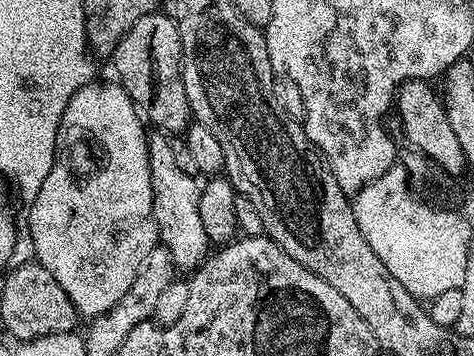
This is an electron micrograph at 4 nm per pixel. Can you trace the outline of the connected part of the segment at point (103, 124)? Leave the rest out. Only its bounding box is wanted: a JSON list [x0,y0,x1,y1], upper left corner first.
[26,80,159,320]

